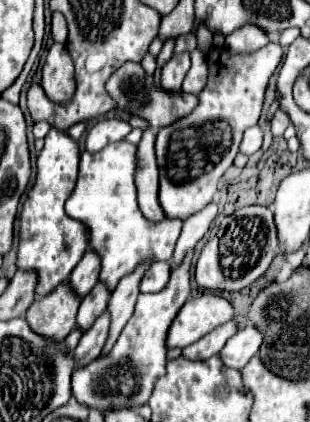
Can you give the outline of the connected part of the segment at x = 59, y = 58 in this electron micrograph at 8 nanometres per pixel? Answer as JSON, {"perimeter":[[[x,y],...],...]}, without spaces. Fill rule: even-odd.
{"perimeter":[[[54,43],[42,69],[42,87],[54,103],[68,103],[74,95],[74,65],[64,43]]]}

